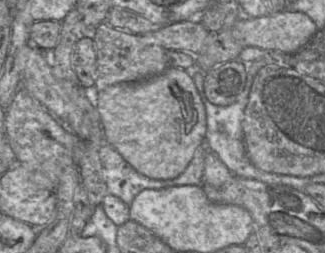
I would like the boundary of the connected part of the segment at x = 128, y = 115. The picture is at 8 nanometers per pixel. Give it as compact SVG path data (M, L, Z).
M168 66L154 77L109 86L97 93L96 108L106 144L115 149L139 174L151 179L177 177L186 169L196 149L205 142L207 121L202 97L191 75L181 68Z

